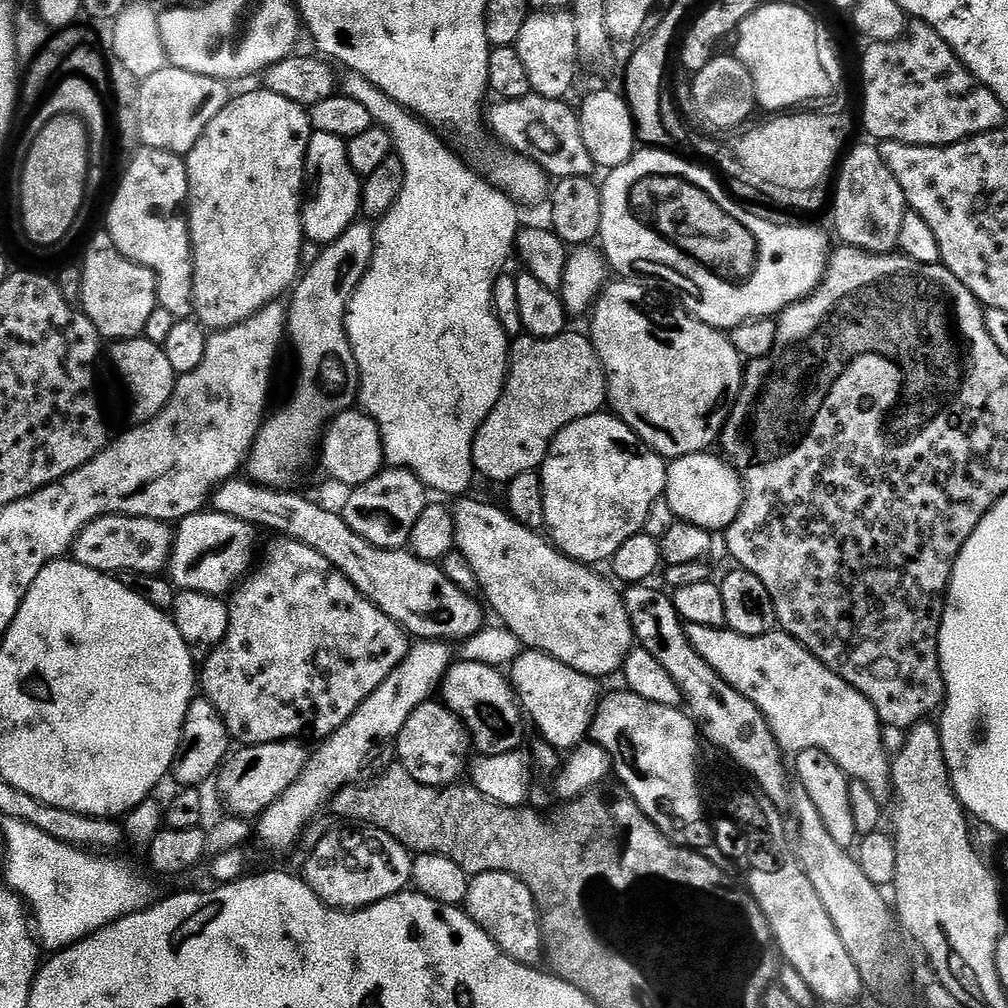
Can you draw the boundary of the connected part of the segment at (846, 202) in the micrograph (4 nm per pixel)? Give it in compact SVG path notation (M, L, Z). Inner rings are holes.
M872 147L856 148L843 157L835 177L832 220L836 223L837 234L844 239L841 241L847 247L869 252L873 256L887 256L899 249L902 218L909 211L909 206L902 194L902 186L898 186L894 174L890 174L882 162L879 147Z

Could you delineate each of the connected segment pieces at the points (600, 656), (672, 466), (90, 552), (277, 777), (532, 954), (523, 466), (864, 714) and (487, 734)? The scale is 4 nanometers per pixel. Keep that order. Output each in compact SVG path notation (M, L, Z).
M460 498L455 501L456 504L451 506L450 515L452 525L456 528L455 551L464 557L464 561L470 566L470 570L474 570L476 582L479 591L484 591L484 596L488 599L487 607L496 611L496 616L503 627L509 628L521 642L525 649L545 652L550 654L550 658L558 658L558 662L566 662L566 666L570 666L574 671L581 672L583 676L593 678L601 678L600 676L608 676L611 672L619 671L622 661L634 647L634 637L632 635L632 627L624 614L624 601L618 592L615 592L606 581L600 576L595 576L593 569L587 564L580 564L576 560L570 559L569 556L559 552L539 531L522 526L517 520L512 519L503 507L495 508L492 504L483 504L480 500L468 500L469 498Z
M702 451L686 457L678 457L668 464L668 477L662 497L663 503L673 512L677 521L693 524L716 534L727 529L740 509L742 489L739 477L719 458L711 456L711 451Z
M100 516L92 520L76 535L71 555L90 570L119 574L147 572L156 574L165 567L174 532L165 521L145 516Z
M294 739L237 747L221 764L214 780L221 802L228 807L227 811L233 816L256 818L278 797L286 794L308 764L310 748L304 744L307 743Z
M478 872L468 881L463 907L470 919L492 939L500 951L519 964L539 965L544 952L544 934L540 930L540 913L534 894L509 872Z
M565 334L549 340L523 339L511 345L504 391L500 393L494 410L474 438L472 466L488 480L507 482L518 478L518 474L537 471L548 456L552 439L563 428L605 411L608 404L608 383L604 377L604 367L598 362L596 351L592 349L591 339L587 335Z
M724 630L719 633L720 636L720 664L718 663L718 671L720 678L730 687L744 695L750 702L758 708L763 714L768 728L771 730L777 745L788 754L795 754L802 750L822 750L822 754L830 754L830 758L834 758L834 762L843 770L846 777L853 780L867 781L868 776L872 776L880 768L880 763L885 763L886 753L881 747L881 729L882 725L878 714L874 710L874 706L870 706L870 702L862 694L858 694L856 690L851 688L844 680L838 678L824 664L818 662L816 658L810 655L804 647L793 636L788 636L785 632L779 630L769 630L765 636L737 636L731 630Z
M461 659L444 675L443 692L443 703L468 729L471 743L480 756L497 756L521 747L526 717L512 691L509 677L501 669Z

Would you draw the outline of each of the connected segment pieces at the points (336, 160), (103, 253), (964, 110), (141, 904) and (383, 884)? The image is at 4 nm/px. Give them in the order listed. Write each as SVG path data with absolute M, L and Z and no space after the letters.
M313 131L306 158L304 159L304 187L306 191L302 196L302 207L300 210L300 224L304 227L305 241L316 243L316 246L327 246L333 244L341 234L357 223L361 215L360 210L360 185L361 177L357 176L348 162L348 145L342 138L334 134L322 134Z
M107 230L92 236L84 252L81 267L81 294L79 307L108 342L135 340L143 337L150 314L158 307L156 302L156 275L148 268L135 264L114 246Z
M923 22L913 23L899 40L882 44L869 43L867 47L868 49L864 52L864 128L876 139L873 141L893 140L903 144L944 148L947 144L957 144L963 140L969 140L972 136L981 136L983 132L993 132L994 129L1001 127L1005 123L1005 105L1001 104L1000 100L988 88L984 87L983 84L980 84L969 74L968 69L964 67L961 60L952 53L952 48L949 47L948 43L934 29L928 27L927 24Z
M4 820L2 826L8 847L7 887L21 901L32 903L34 928L40 931L45 949L63 950L124 916L152 907L151 888L128 876L118 865L62 844L21 820Z
M375 826L365 827L364 832L328 832L312 848L308 861L304 864L302 879L318 894L320 901L329 908L341 910L359 910L372 904L382 902L391 896L405 891L412 882L413 853L408 851L402 842L398 842L390 834L381 832Z

